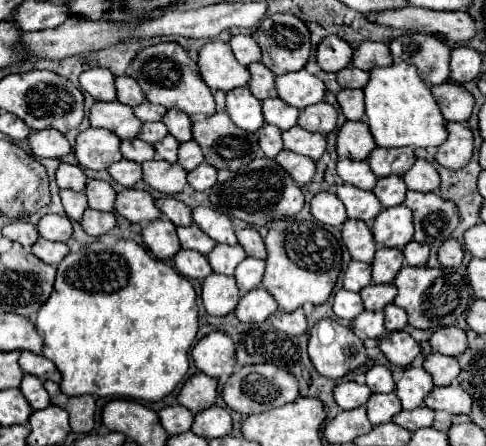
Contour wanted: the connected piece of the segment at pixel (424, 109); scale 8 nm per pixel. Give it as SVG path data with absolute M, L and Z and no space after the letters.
M399 62L387 68L373 68L371 78L365 92L365 112L367 112L367 124L371 128L371 134L377 142L377 146L383 148L437 148L447 140L447 128L445 118L437 106L437 100L433 98L429 86L419 78L417 68Z

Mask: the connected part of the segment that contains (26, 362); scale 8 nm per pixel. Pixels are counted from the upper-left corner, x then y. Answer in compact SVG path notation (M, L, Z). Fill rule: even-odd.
M23 352L19 358L19 364L23 368L25 374L33 374L41 380L53 380L53 382L61 382L61 374L55 368L55 364L51 364L51 360L47 360L41 354L33 354L33 352Z

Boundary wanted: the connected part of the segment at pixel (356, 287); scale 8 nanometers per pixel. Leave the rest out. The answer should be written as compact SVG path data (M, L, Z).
M351 262L343 276L343 286L351 292L361 292L365 286L371 284L371 264L365 262Z

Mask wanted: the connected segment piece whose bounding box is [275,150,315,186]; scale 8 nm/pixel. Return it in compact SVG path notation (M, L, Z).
M283 150L277 158L275 158L291 176L299 186L305 186L311 182L313 174L315 174L315 162L311 158L299 156L291 150Z

